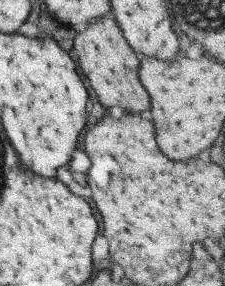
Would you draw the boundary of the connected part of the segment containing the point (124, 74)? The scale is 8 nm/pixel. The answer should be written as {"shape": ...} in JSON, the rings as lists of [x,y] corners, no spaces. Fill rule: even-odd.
{"shape":[[[102,17],[100,21],[88,25],[86,31],[76,35],[74,47],[78,51],[80,69],[104,107],[118,105],[126,113],[142,113],[150,109],[150,97],[138,81],[140,55],[137,52],[134,53],[126,39],[122,37],[122,31],[112,17]],[[100,57],[102,57],[102,69],[100,69]],[[100,73],[102,73],[102,83],[100,83]]]}

